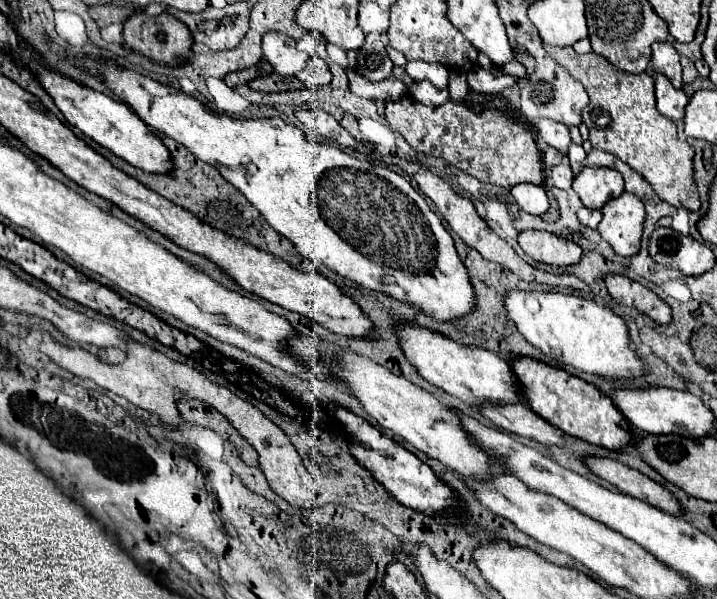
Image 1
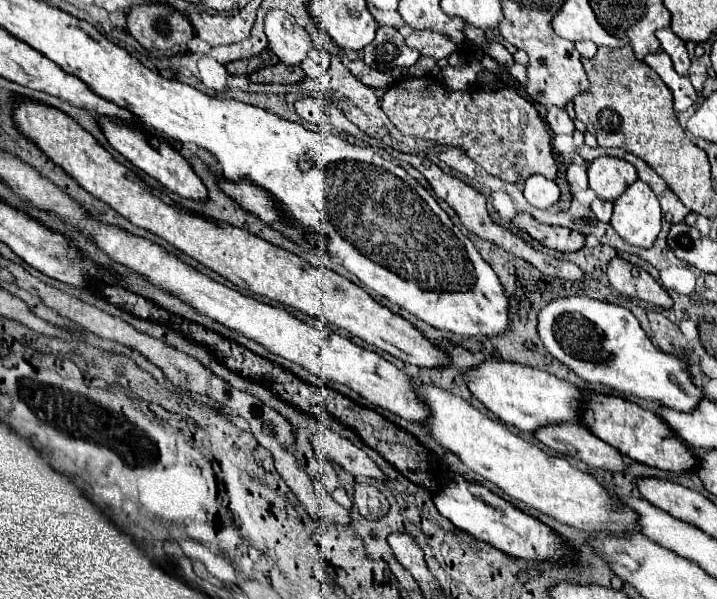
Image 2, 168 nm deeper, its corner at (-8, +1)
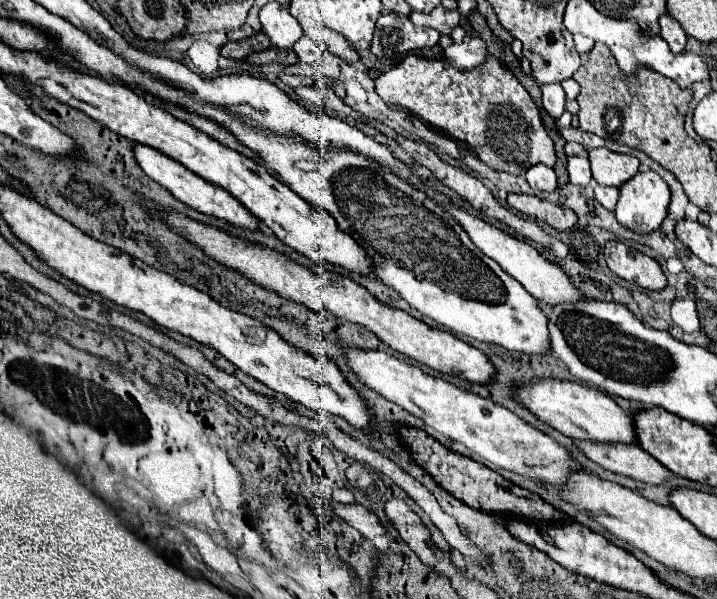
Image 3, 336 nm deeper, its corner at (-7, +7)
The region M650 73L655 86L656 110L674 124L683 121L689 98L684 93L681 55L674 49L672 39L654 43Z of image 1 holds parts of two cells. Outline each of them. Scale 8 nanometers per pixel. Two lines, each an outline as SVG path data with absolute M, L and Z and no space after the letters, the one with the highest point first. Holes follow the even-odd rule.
M672 39L664 43L654 43L651 49L650 73L665 75L675 89L682 89L681 55L674 49Z
M653 74L656 110L674 124L683 121L689 98L683 89L675 89L662 74Z

